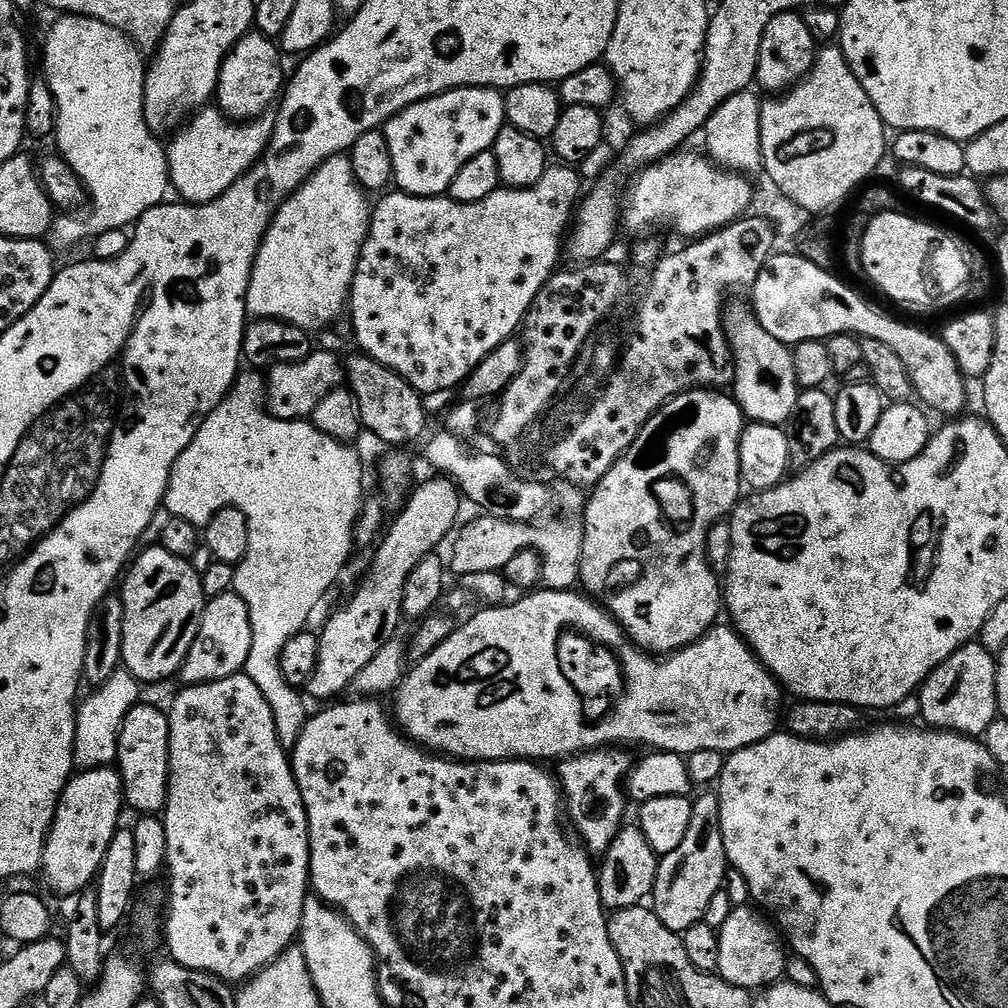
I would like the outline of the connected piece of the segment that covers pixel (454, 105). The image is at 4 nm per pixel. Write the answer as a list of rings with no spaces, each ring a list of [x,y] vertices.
[[[451,88],[449,92],[419,100],[402,109],[382,129],[393,159],[392,180],[395,187],[411,196],[445,195],[451,189],[458,170],[462,170],[470,158],[489,151],[505,127],[504,96],[494,88]]]

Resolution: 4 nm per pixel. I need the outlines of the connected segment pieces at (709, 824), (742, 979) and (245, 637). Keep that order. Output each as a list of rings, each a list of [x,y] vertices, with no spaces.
[[[715,791],[705,792],[708,792],[705,796],[692,800],[690,827],[686,829],[686,838],[682,838],[678,850],[666,854],[660,860],[650,897],[650,907],[662,926],[681,934],[690,930],[690,926],[703,921],[714,894],[725,887],[724,871],[729,871],[730,868],[726,846],[722,842],[720,797]]]
[[[733,907],[725,924],[719,928],[722,946],[719,975],[739,988],[763,990],[783,977],[780,975],[784,972],[786,944],[781,933],[755,907],[752,908]]]
[[[235,591],[211,597],[205,603],[196,637],[192,639],[188,657],[178,673],[179,679],[184,679],[185,685],[209,684],[236,673],[243,673],[252,639],[246,602],[242,602],[242,598]]]

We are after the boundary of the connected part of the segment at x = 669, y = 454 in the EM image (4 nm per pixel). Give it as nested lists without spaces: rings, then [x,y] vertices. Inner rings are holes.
[[[685,390],[673,396],[656,411],[642,426],[642,430],[634,442],[626,450],[618,462],[609,470],[604,478],[591,489],[584,510],[584,537],[582,538],[582,554],[580,555],[579,583],[584,584],[583,591],[595,600],[612,619],[617,620],[627,639],[637,648],[648,654],[671,654],[685,648],[687,644],[695,644],[705,636],[708,629],[717,623],[722,616],[722,584],[717,573],[710,570],[706,558],[706,534],[713,526],[721,523],[742,499],[742,481],[740,479],[740,463],[738,462],[738,446],[740,436],[744,432],[746,417],[739,404],[731,395],[720,390]]]

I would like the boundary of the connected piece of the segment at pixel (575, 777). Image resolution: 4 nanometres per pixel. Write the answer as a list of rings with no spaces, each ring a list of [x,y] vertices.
[[[593,750],[569,756],[559,765],[558,783],[563,799],[566,801],[566,812],[572,815],[571,827],[576,827],[575,835],[579,837],[585,848],[592,854],[603,854],[614,842],[624,820],[624,804],[626,805],[626,777],[634,767],[633,757],[628,757],[624,750]]]

